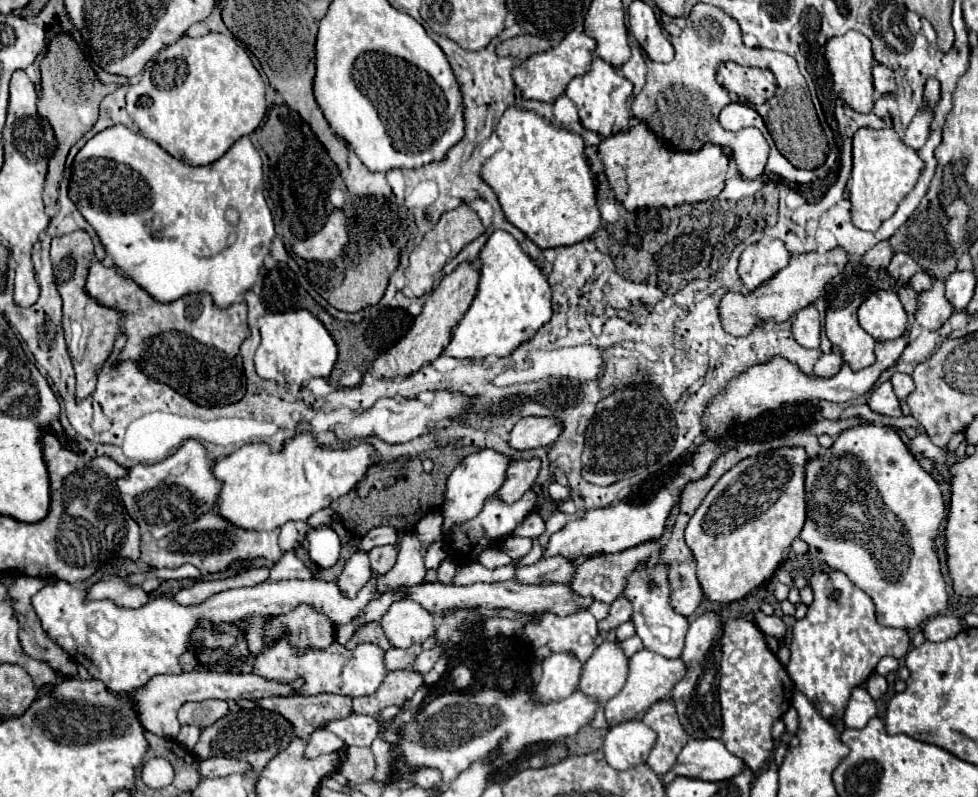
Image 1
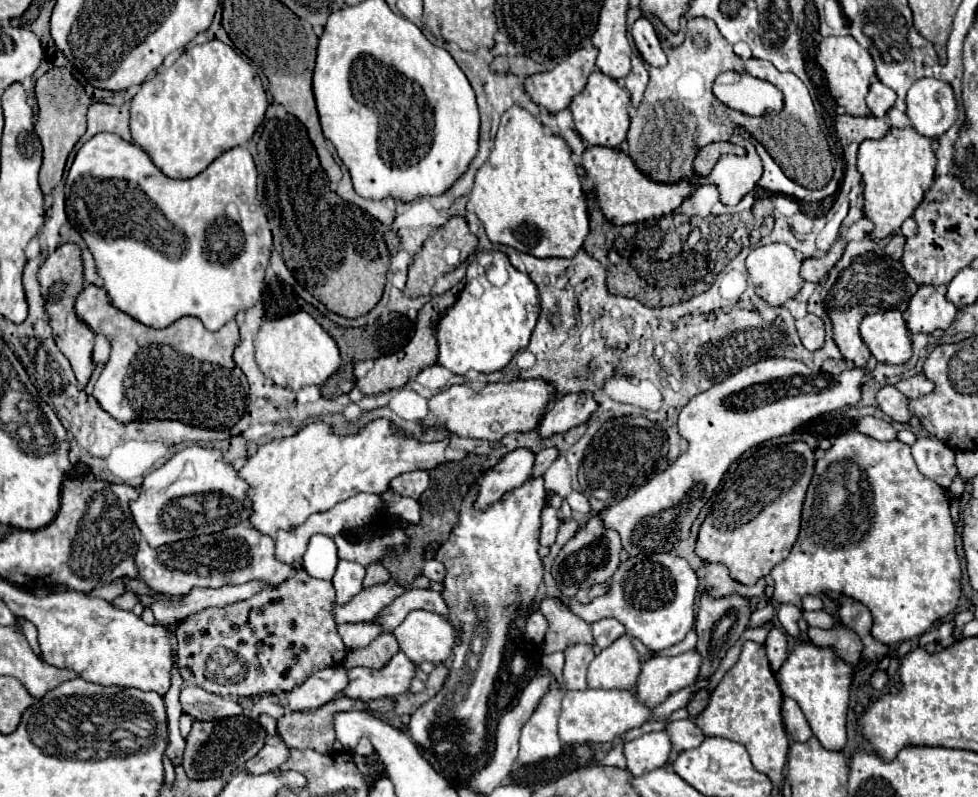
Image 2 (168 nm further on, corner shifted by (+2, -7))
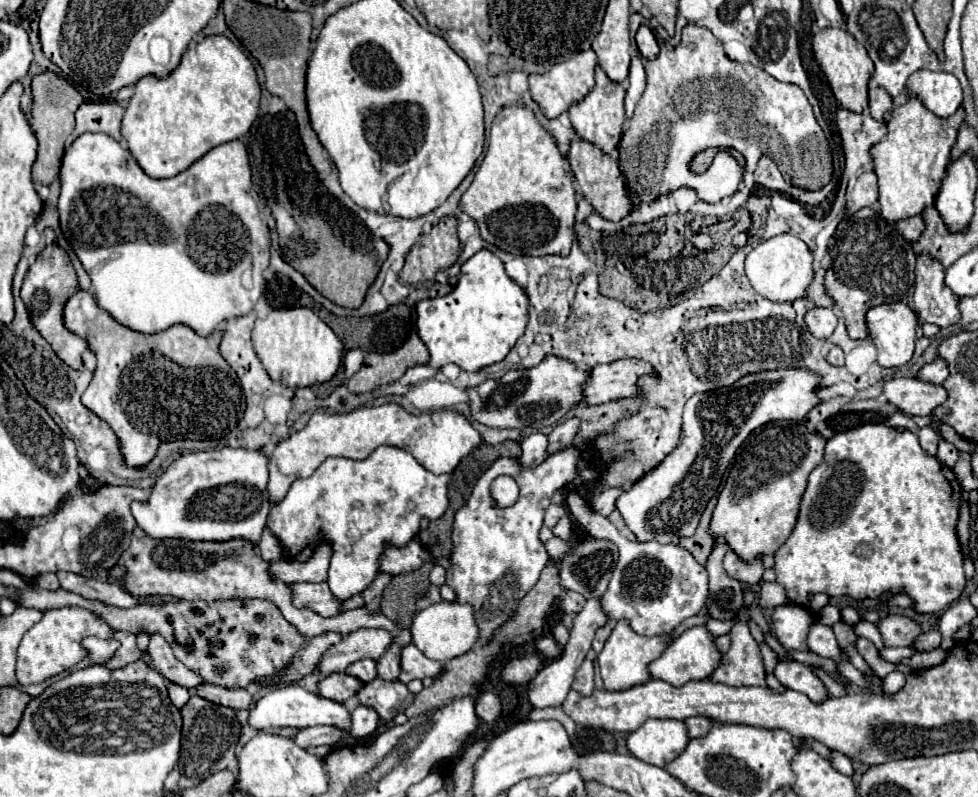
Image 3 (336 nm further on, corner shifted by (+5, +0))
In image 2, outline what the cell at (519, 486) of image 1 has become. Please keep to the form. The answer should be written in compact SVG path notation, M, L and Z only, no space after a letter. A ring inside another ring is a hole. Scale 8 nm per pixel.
M549 447L549 449L539 451L537 459L535 459L535 467L533 467L533 477L541 477L551 467L551 463L557 459L557 455L559 455L557 447Z

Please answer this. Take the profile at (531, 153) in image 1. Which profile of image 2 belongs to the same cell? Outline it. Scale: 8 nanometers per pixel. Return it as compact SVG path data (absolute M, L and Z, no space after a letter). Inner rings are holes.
M515 105L503 113L495 137L495 147L485 165L477 171L475 187L467 201L467 211L479 217L491 243L501 243L541 259L575 257L589 233L589 217L577 165L573 163L569 151L569 145L557 135L547 135L543 125L529 111Z

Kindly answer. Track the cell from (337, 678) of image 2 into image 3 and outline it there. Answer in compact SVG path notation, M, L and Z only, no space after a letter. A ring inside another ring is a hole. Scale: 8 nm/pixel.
M334 672L332 676L326 676L318 684L318 696L328 698L334 702L346 702L362 688L362 682L354 676L348 676L344 672Z

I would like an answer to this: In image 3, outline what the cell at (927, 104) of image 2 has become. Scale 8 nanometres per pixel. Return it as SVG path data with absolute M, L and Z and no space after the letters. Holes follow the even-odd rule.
M918 70L908 78L906 90L910 96L920 98L922 104L938 118L952 116L962 102L960 82L948 72Z

